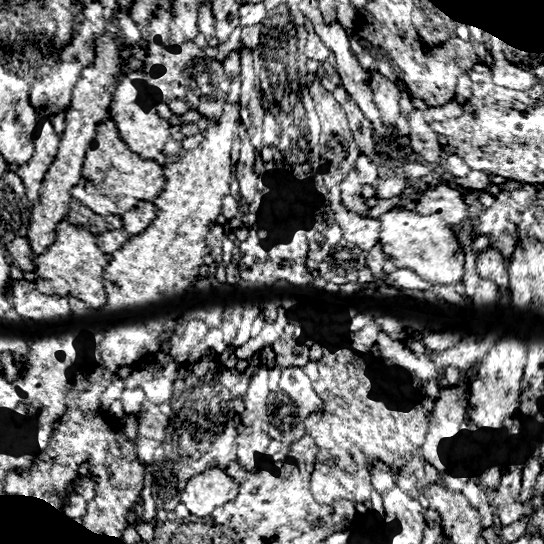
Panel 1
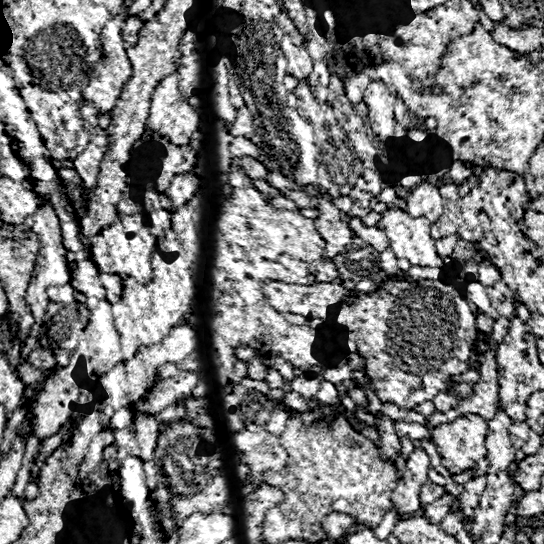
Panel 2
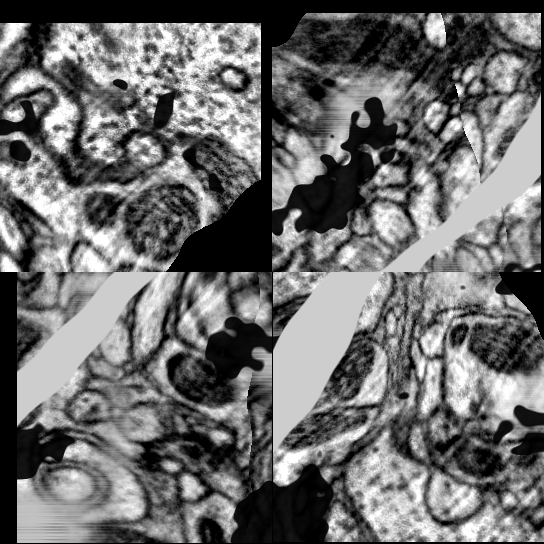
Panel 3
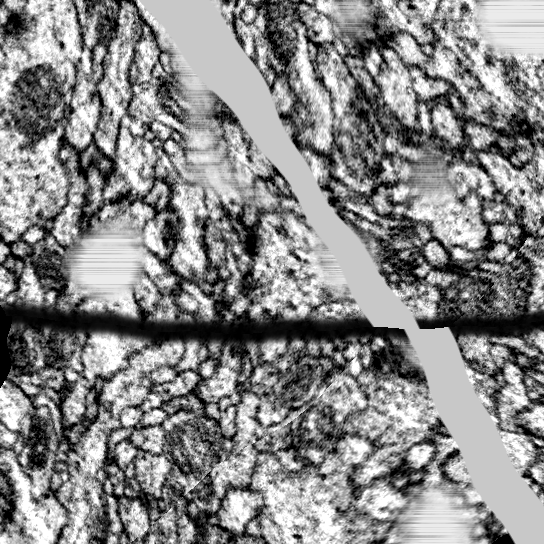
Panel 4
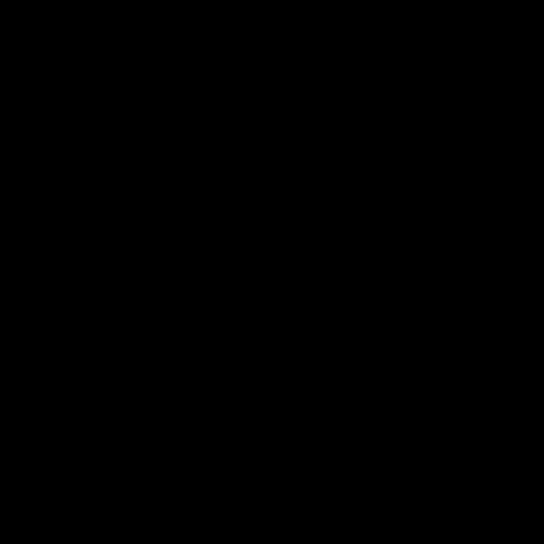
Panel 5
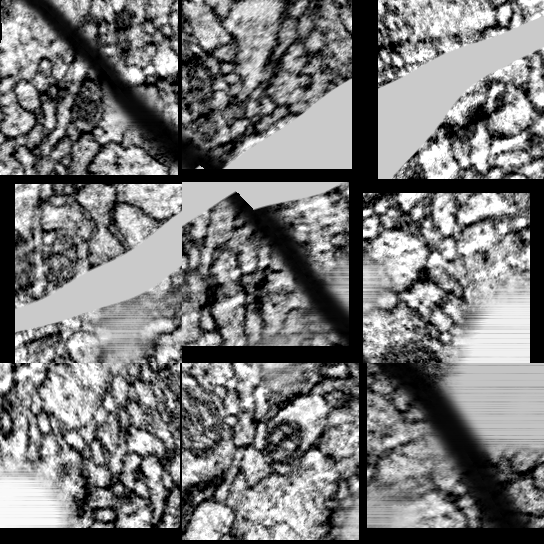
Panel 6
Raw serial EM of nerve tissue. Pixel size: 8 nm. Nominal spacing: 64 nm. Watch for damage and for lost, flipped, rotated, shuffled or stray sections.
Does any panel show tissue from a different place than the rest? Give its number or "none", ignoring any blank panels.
3

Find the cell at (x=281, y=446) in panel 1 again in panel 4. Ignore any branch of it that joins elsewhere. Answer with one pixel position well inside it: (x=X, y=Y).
(x=290, y=458)

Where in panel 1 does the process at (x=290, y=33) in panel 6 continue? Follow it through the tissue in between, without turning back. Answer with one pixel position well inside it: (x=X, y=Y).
(x=269, y=136)

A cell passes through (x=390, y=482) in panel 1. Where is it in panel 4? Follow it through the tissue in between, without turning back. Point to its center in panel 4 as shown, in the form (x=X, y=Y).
(x=418, y=458)

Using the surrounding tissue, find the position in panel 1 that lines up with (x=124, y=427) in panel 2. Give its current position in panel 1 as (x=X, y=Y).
(x=139, y=376)

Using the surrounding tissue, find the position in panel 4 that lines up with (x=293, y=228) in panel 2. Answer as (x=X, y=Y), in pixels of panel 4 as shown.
(x=310, y=245)

